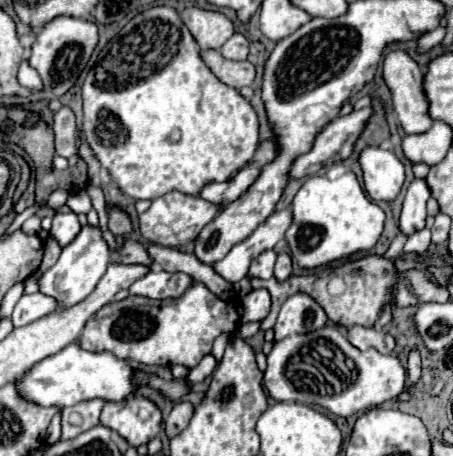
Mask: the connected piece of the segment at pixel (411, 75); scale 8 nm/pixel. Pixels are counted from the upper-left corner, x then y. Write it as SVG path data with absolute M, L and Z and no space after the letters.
M394 50L388 52L386 60L384 60L384 80L388 84L388 88L392 90L392 102L394 102L394 110L398 114L400 126L404 128L406 134L424 134L428 132L428 128L434 124L434 118L428 114L428 98L424 94L424 76L418 68L418 64L402 50Z

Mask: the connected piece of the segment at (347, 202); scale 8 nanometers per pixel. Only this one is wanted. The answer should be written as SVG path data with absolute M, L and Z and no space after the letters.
M344 172L336 180L310 176L292 200L292 226L286 232L286 240L300 268L318 268L354 252L370 250L378 242L382 226L382 208L366 198L354 172Z

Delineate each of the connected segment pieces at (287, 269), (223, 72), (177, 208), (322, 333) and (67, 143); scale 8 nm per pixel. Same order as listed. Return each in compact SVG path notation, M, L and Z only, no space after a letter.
M278 254L278 260L276 260L276 270L274 270L274 276L278 282L284 282L286 278L290 278L292 274L292 258L288 254Z
M200 50L200 58L208 64L212 74L226 86L240 90L244 86L252 86L252 82L254 82L256 70L248 60L244 60L244 62L226 60L220 56L218 50Z
M168 192L156 200L152 200L150 208L140 214L140 234L150 242L158 246L168 246L168 248L180 248L190 244L190 240L196 240L200 230L214 220L218 214L218 204L210 204L202 198L182 194L182 192Z
M324 326L318 328L316 332L306 332L306 334L296 334L288 336L284 340L274 342L272 352L266 356L268 358L268 368L264 372L264 390L268 392L270 398L276 402L300 402L308 406L320 406L334 416L350 418L356 414L364 414L366 410L384 404L386 400L396 398L404 390L406 382L406 370L394 356L386 356L376 352L374 348L368 350L358 350L352 346L336 326Z
M62 106L54 114L54 136L56 136L56 154L64 158L76 154L76 118L68 106Z

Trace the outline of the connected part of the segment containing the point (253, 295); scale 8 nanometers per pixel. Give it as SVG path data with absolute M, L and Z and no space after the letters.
M252 290L238 302L238 312L242 322L258 322L264 320L270 312L270 294L268 290Z

